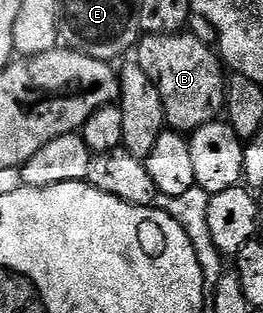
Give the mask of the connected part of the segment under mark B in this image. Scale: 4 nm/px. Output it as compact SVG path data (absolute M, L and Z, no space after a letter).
M191 33L175 35L144 35L134 48L135 62L140 64L154 81L158 93L162 97L165 124L173 131L191 133L202 125L217 122L224 111L224 92L226 90L225 64L219 54L209 44L198 41Z

